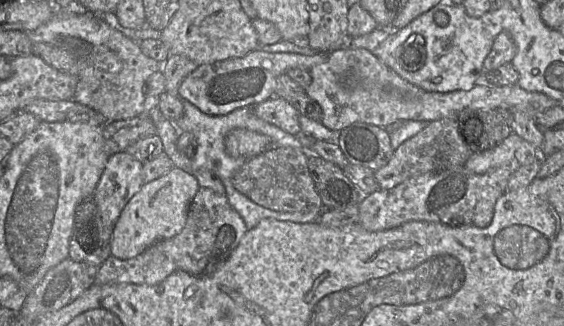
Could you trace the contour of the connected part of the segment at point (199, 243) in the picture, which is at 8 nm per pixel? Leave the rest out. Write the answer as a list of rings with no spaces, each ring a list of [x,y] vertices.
[[[201,187],[193,197],[185,225],[175,236],[158,241],[134,258],[121,260],[110,255],[99,266],[94,285],[157,285],[176,271],[209,276],[227,260],[247,231],[243,218],[230,206],[227,196]]]

